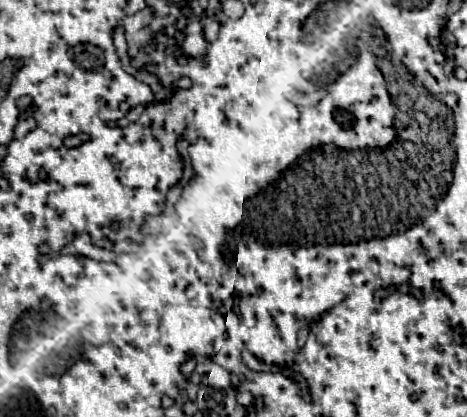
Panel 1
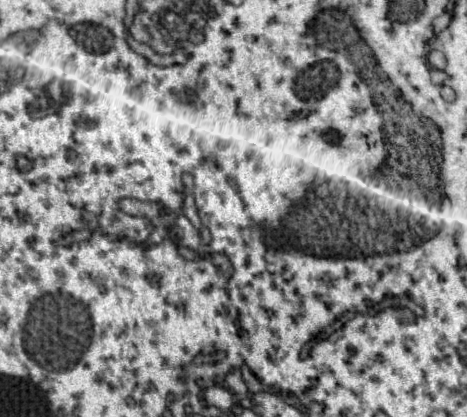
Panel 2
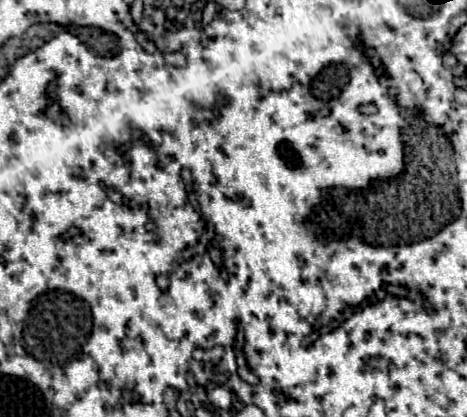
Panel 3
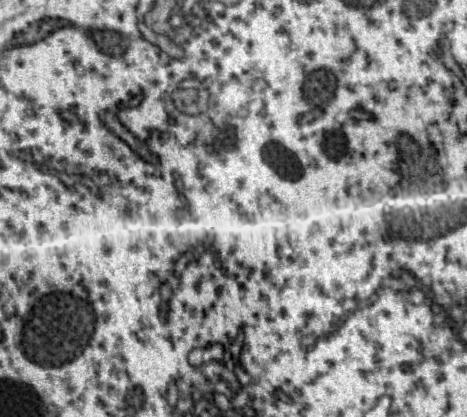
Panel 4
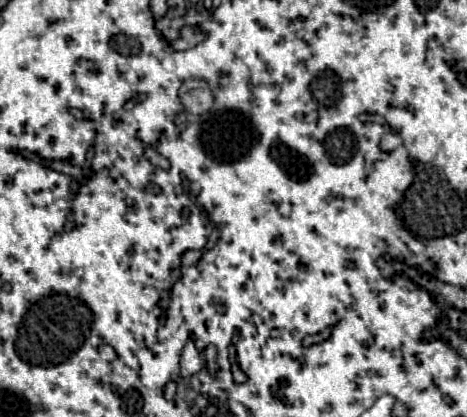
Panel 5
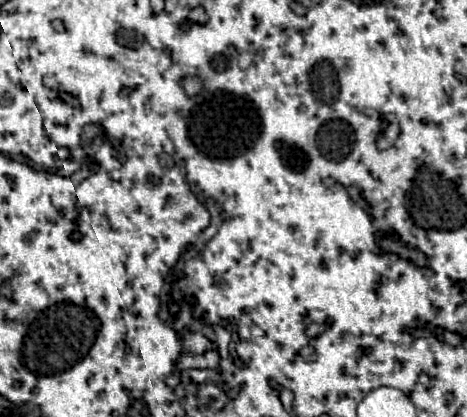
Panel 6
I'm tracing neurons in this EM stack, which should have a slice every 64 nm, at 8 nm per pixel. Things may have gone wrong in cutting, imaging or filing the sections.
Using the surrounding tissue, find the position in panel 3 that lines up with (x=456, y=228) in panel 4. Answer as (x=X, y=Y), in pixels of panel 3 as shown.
(x=457, y=227)

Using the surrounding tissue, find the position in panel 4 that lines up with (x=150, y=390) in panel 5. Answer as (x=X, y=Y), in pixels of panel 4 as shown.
(x=155, y=389)

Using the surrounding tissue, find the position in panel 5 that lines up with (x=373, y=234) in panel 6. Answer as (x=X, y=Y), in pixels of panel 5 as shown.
(x=377, y=243)

